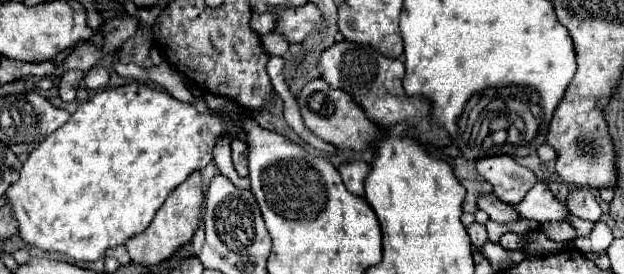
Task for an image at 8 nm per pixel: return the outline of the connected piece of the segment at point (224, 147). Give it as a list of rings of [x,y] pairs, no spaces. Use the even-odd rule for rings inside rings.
[[[219,137],[213,149],[213,160],[220,173],[228,177],[239,189],[250,189],[248,177],[241,178],[233,167],[231,157],[231,139]]]

